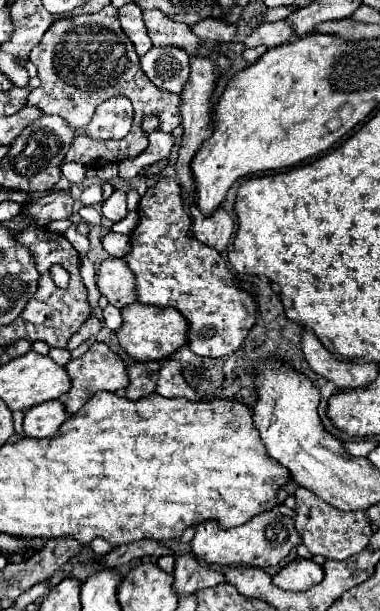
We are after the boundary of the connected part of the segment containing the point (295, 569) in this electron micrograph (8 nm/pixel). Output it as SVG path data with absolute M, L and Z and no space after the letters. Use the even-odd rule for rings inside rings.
M295 558L279 574L273 576L273 584L283 590L309 590L323 580L323 568L313 560Z

